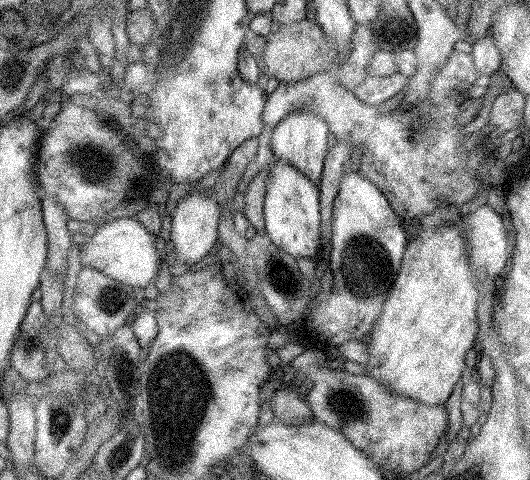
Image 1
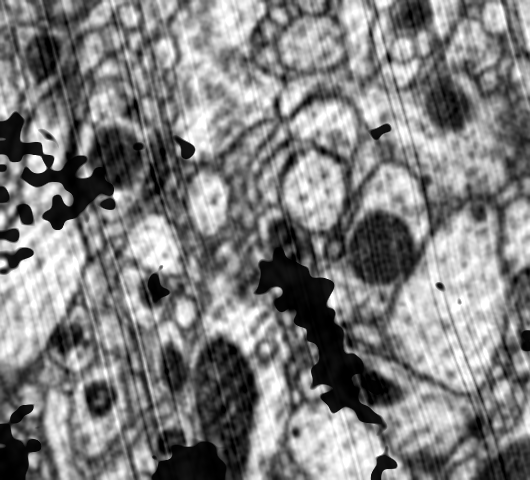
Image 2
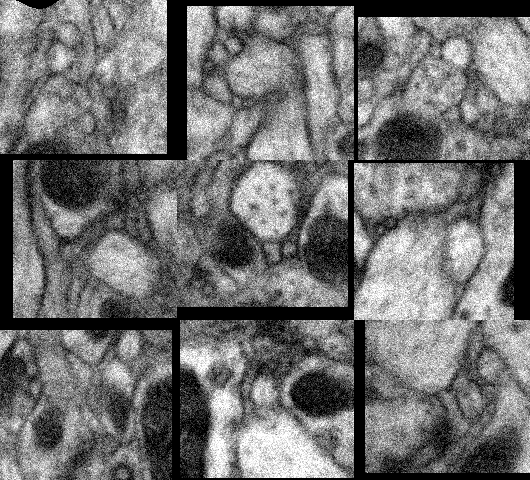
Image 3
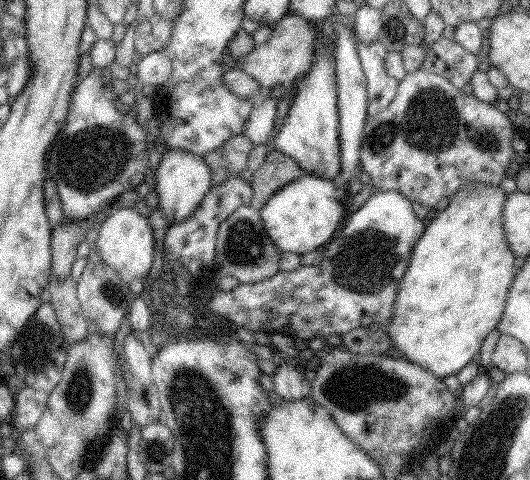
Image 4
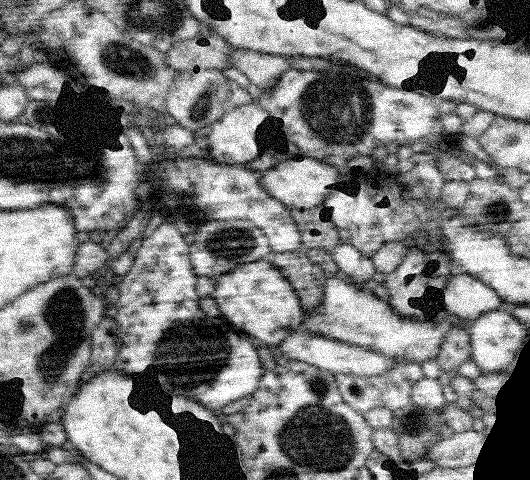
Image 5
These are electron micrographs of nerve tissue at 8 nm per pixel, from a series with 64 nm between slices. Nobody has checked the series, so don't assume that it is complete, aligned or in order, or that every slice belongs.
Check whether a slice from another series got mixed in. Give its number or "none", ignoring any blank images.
none

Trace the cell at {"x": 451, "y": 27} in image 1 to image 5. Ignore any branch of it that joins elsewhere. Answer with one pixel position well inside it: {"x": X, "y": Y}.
{"x": 463, "y": 449}

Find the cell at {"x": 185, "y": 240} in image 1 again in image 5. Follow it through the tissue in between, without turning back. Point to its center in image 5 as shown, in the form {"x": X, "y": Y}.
{"x": 297, "y": 183}

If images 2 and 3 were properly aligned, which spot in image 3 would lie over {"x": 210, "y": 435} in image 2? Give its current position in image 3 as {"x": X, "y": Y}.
{"x": 157, "y": 471}

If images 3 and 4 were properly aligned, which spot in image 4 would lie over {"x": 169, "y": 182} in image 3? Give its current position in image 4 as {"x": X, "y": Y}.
{"x": 187, "y": 162}

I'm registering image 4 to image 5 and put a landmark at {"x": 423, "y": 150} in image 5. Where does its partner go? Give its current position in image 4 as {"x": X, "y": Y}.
{"x": 130, "y": 72}

